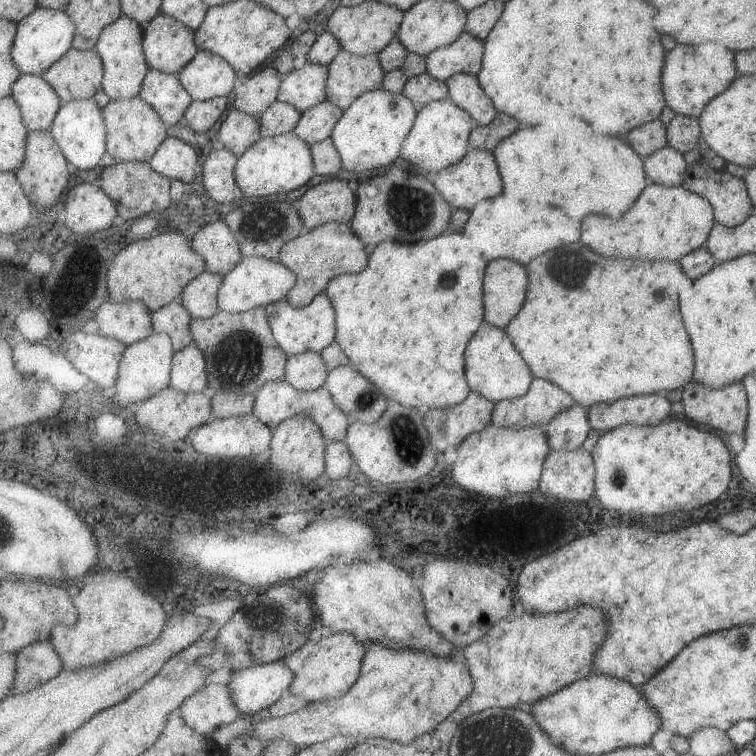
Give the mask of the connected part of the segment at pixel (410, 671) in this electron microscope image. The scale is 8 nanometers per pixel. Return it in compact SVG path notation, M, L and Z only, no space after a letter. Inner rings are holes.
M379 642L368 644L367 650L360 680L357 680L351 691L341 699L309 702L306 708L285 717L259 719L259 722L252 724L249 736L261 740L265 745L277 738L284 739L297 748L323 743L342 735L363 740L390 739L410 744L417 736L435 730L435 727L453 713L472 692L472 676L464 662L452 662L449 657L437 657L426 651L391 649Z

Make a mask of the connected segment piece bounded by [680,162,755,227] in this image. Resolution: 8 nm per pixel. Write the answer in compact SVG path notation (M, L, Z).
M700 162L688 165L680 187L705 198L711 204L714 222L718 224L735 227L741 225L750 215L755 213L743 180L728 174L723 169L715 171Z

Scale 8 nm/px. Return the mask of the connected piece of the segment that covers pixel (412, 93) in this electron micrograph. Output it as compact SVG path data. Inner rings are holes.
M424 73L409 78L403 93L413 100L413 104L421 107L426 103L448 99L448 86Z

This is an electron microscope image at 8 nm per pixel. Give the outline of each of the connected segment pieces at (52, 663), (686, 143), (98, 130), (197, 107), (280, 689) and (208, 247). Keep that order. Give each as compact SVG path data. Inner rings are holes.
M50 640L31 644L18 652L14 692L25 694L41 688L59 676L63 669L64 660Z
M675 115L666 127L667 146L683 154L700 142L700 127L694 117Z
M94 99L72 101L63 105L51 132L71 167L79 171L97 168L105 152L108 152L108 126L104 120L104 110Z
M225 97L194 101L184 119L196 132L209 132L223 118L227 108L229 108L229 100Z
M285 659L232 672L229 682L233 702L245 717L270 708L288 692L295 681Z
M223 218L205 226L193 238L192 246L207 260L208 270L223 277L227 277L245 258L236 235Z

